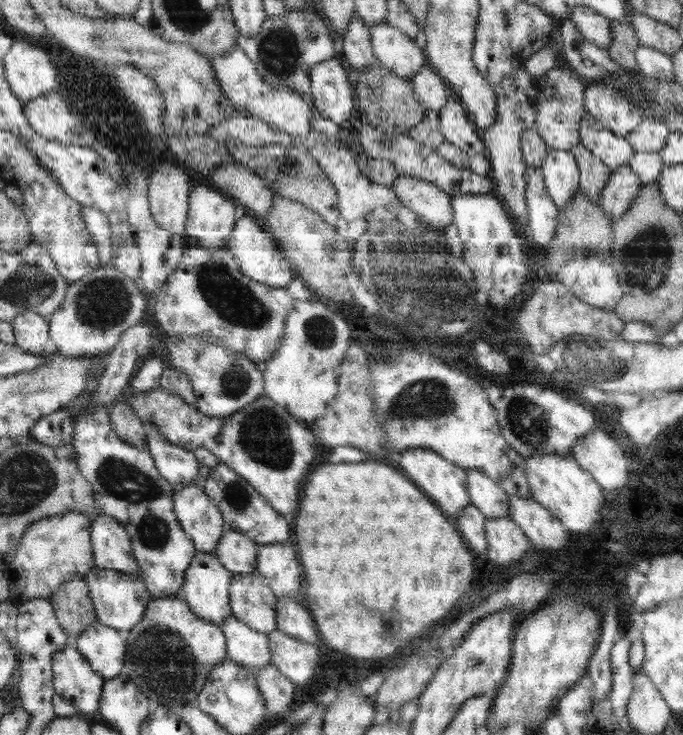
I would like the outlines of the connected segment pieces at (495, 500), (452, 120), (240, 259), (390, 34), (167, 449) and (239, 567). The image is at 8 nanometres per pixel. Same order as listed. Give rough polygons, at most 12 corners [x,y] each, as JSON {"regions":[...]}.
{"regions":[[[466,470],[471,504],[508,517],[508,495],[483,472]],[[462,103],[439,110],[444,141],[469,157],[486,152]],[[244,216],[226,248],[240,273],[274,288],[295,279],[265,225]],[[392,25],[369,31],[374,56],[412,78],[428,65],[415,39]],[[145,423],[146,450],[173,488],[198,482],[193,452]],[[227,527],[215,556],[233,574],[257,570],[257,543]]]}

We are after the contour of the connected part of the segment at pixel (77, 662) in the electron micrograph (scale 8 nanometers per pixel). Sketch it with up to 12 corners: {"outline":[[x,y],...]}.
{"outline":[[73,642],[52,655],[53,688],[90,719],[105,680]]}

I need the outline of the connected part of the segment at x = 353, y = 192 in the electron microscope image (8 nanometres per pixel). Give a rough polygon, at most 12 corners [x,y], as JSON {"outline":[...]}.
{"outline":[[332,141],[308,151],[337,190],[347,223],[401,204]]}

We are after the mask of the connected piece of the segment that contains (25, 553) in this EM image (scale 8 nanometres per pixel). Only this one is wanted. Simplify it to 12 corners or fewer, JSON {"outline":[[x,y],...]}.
{"outline":[[50,516],[4,565],[9,599],[47,599],[95,567],[91,517]]}

